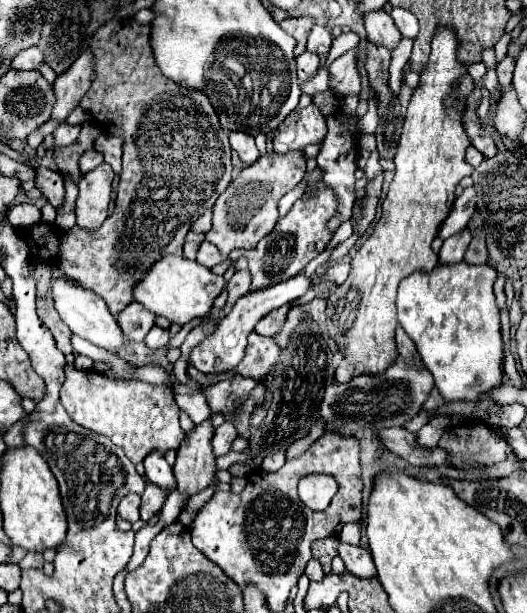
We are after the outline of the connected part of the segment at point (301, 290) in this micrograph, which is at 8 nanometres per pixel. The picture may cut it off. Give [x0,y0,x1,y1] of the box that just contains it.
[190,272,314,372]

